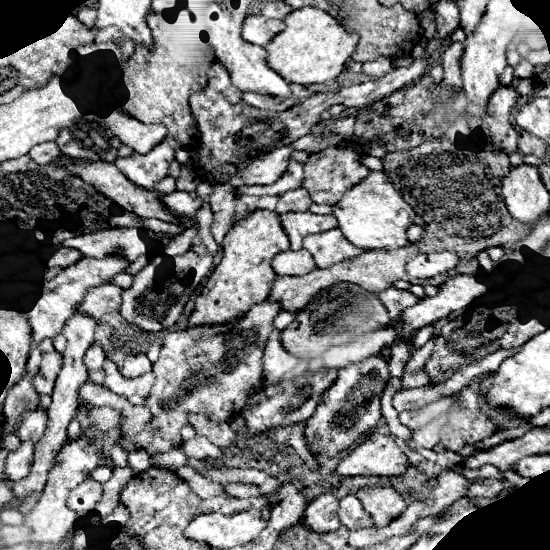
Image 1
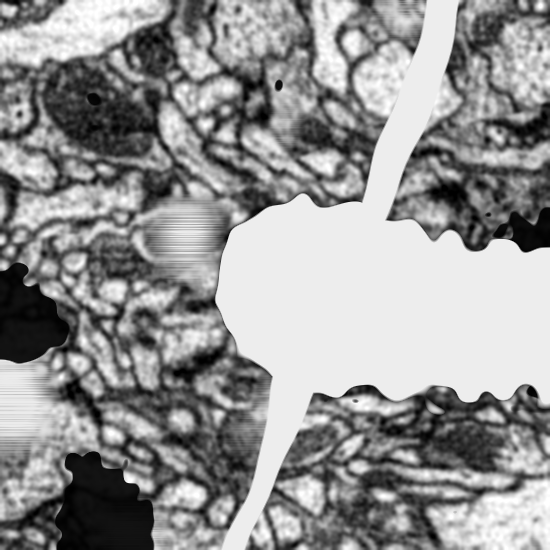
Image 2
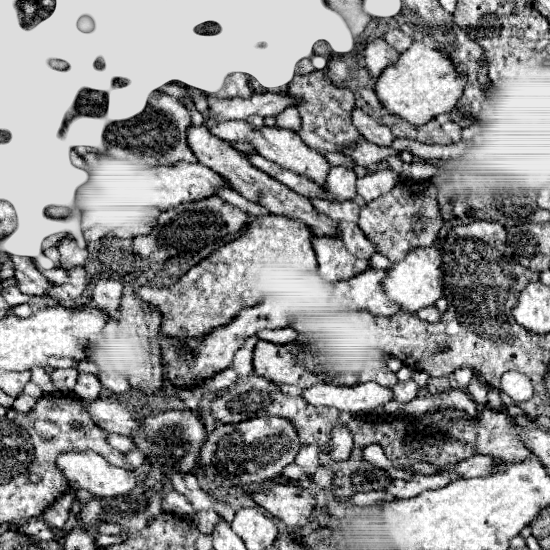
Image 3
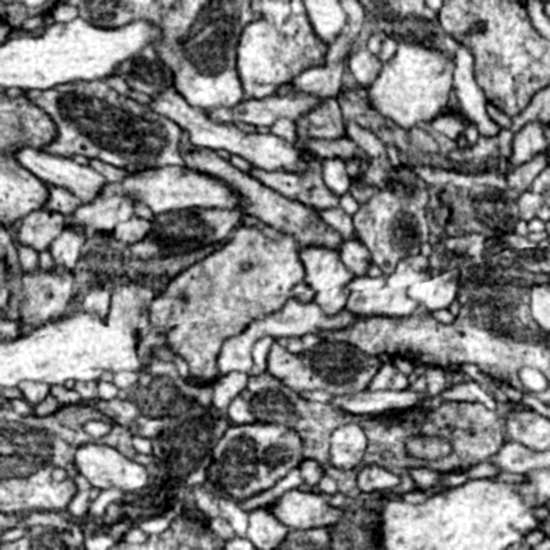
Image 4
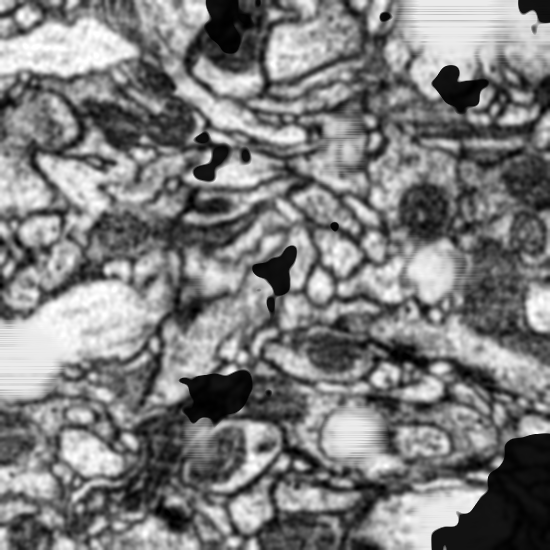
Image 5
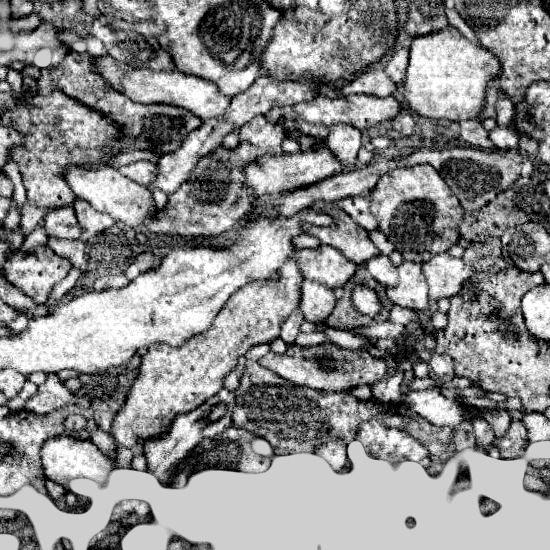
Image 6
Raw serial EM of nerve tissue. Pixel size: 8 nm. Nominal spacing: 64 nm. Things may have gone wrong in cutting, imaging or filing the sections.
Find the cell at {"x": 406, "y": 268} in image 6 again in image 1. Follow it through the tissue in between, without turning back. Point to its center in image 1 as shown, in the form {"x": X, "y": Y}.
{"x": 331, "y": 247}

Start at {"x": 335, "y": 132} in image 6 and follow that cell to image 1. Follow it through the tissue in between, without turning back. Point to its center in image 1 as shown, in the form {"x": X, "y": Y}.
{"x": 292, "y": 178}

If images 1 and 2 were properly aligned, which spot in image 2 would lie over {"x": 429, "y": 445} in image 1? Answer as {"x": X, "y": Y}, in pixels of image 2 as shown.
{"x": 350, "y": 505}

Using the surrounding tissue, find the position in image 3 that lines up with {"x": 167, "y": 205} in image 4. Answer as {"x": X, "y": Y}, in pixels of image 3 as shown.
{"x": 181, "y": 200}

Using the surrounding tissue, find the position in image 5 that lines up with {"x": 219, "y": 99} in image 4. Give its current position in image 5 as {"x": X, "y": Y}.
{"x": 239, "y": 91}

